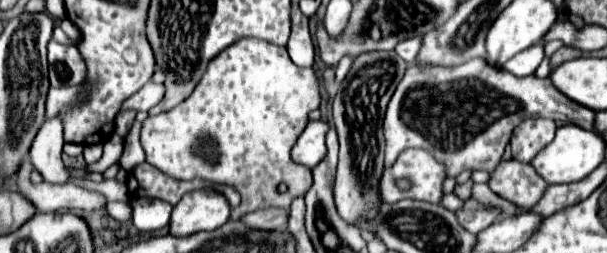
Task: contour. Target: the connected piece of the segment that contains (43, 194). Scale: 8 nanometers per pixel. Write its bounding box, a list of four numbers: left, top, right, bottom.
[18,161,106,213]

